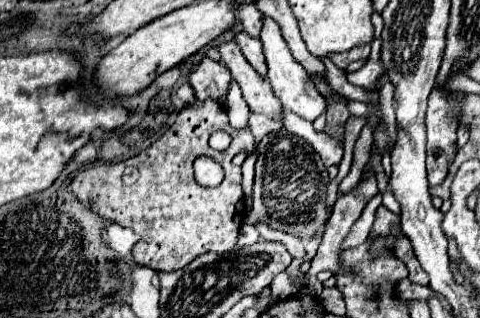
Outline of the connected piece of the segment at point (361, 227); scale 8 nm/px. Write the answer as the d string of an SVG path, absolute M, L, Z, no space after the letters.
M378 193L365 206L360 218L353 225L348 237L342 244L342 249L349 249L364 243L372 229L375 213L382 201L382 195Z

